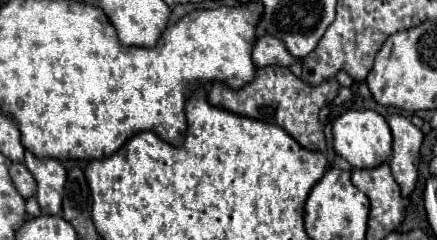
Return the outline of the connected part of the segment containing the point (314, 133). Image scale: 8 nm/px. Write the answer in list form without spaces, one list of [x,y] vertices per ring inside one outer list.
[[[266,66],[266,68],[256,68],[256,76],[252,82],[248,82],[240,90],[232,90],[224,82],[216,80],[212,82],[212,88],[208,92],[208,100],[214,106],[220,106],[228,112],[256,118],[268,124],[278,124],[282,126],[296,142],[300,142],[304,148],[312,148],[316,152],[326,152],[326,140],[324,140],[324,130],[318,120],[318,112],[322,106],[330,104],[338,96],[340,84],[336,80],[326,80],[320,86],[308,86],[300,78],[296,78],[288,68],[284,66]]]

